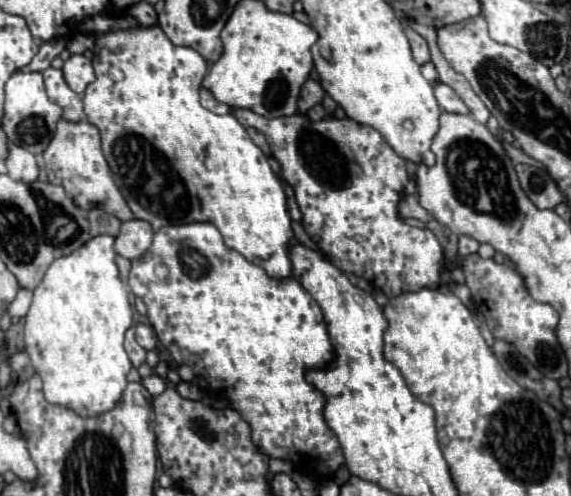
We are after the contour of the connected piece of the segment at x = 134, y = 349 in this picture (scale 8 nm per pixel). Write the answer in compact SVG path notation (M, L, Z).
M131 326L129 330L127 330L127 334L125 334L125 350L127 350L127 354L129 354L129 358L131 358L131 362L133 362L133 366L137 368L141 362L145 362L145 348L141 348L139 344L137 344L137 340L135 340L135 328Z

